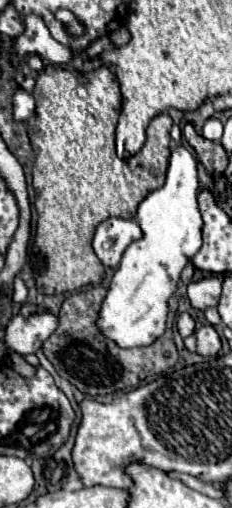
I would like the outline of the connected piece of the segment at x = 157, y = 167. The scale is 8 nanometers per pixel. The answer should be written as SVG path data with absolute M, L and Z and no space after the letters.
M47 65L35 81L33 97L37 101L37 109L35 115L27 121L27 133L35 153L35 209L37 215L41 215L37 219L35 247L45 257L45 271L37 275L37 287L45 295L59 295L65 291L75 291L89 283L99 283L103 279L105 267L91 249L93 231L101 221L109 217L133 219L137 213L137 205L147 197L147 193L163 185L171 155L169 131L173 121L169 115L157 115L147 129L147 143L143 145L143 149L133 157L121 159L115 150L115 125L121 113L121 91L117 77L107 67L99 67L87 75L81 75L77 71Z

